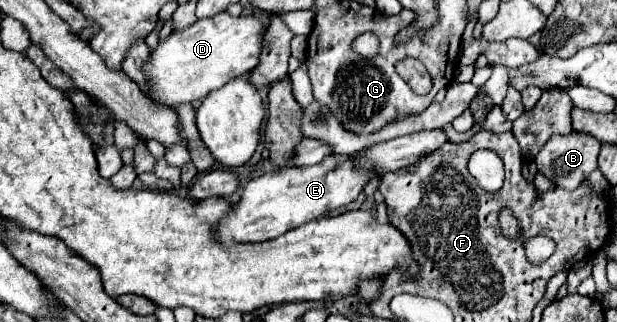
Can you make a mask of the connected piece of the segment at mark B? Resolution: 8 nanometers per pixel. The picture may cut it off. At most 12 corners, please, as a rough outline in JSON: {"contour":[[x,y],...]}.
{"contour":[[589,134],[553,136],[537,170],[575,190],[597,168],[601,142]]}

